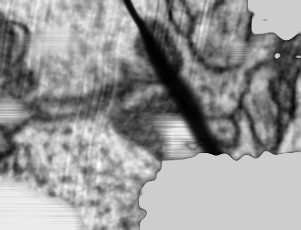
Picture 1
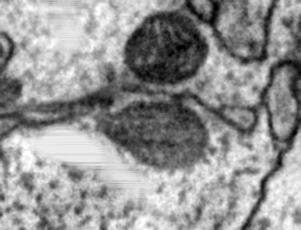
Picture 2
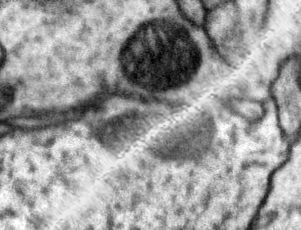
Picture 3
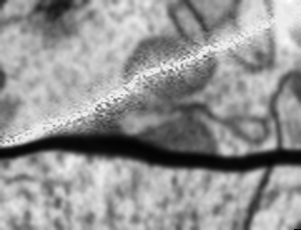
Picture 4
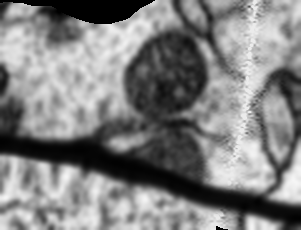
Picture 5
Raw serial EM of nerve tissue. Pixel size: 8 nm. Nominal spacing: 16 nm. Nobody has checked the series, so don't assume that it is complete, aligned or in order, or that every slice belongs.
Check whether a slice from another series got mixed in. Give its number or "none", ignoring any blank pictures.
none

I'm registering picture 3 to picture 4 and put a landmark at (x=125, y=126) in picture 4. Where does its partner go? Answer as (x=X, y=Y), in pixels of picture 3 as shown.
(x=110, y=106)

